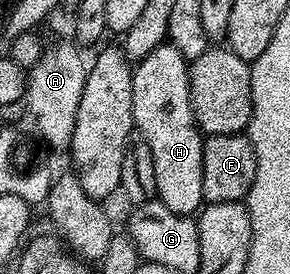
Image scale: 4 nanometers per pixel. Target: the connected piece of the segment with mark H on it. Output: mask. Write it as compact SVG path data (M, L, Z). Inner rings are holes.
M161 45L135 64L132 72L132 122L135 130L150 145L154 156L154 185L156 199L176 215L195 216L204 203L202 193L202 153L205 136L196 126L196 118L190 105L189 60L171 45Z

